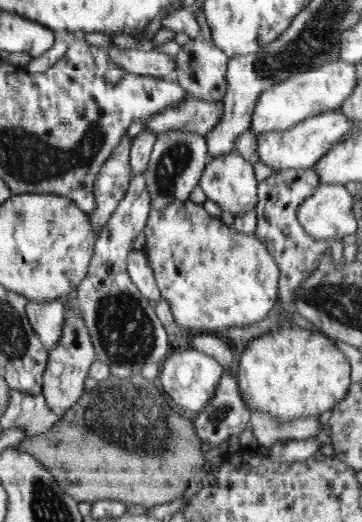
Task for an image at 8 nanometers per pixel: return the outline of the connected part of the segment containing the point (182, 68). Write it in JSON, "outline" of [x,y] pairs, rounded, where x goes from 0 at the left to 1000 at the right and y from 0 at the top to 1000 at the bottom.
{"outline":[[[522,77],[500,88],[486,109],[486,151],[528,184],[572,193],[616,193],[630,172],[635,109],[588,77]]]}

